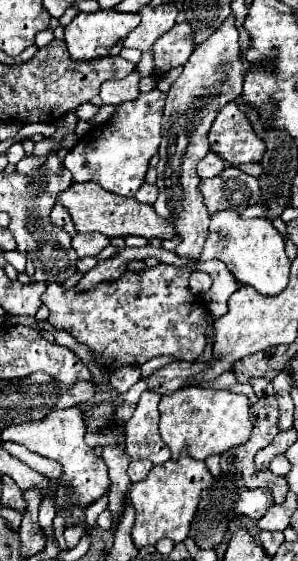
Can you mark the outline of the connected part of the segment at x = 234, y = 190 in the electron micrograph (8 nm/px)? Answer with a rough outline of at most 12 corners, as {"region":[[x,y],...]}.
{"region":[[237,167],[203,179],[209,213],[259,203],[259,181]]}

